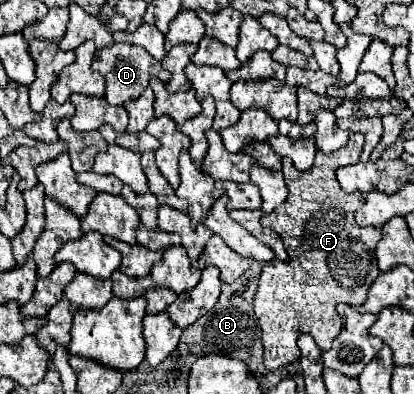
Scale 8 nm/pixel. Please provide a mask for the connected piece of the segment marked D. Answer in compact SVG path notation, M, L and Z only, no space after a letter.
M115 43L113 47L103 49L99 57L93 61L93 71L101 73L105 79L105 99L109 101L109 105L123 105L131 99L141 97L153 75L159 77L163 83L169 83L169 71L165 71L153 57L149 57L145 49L123 43Z

